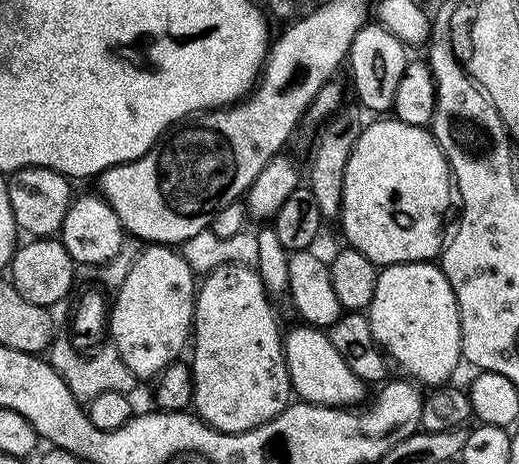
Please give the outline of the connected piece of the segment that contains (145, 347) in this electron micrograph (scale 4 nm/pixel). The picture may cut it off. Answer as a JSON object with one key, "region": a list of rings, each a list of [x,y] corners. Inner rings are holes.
{"region":[[[147,245],[136,257],[123,284],[117,287],[116,300],[109,309],[108,336],[127,368],[139,381],[155,379],[162,369],[179,359],[187,347],[195,323],[196,274],[177,249],[169,245]]]}

